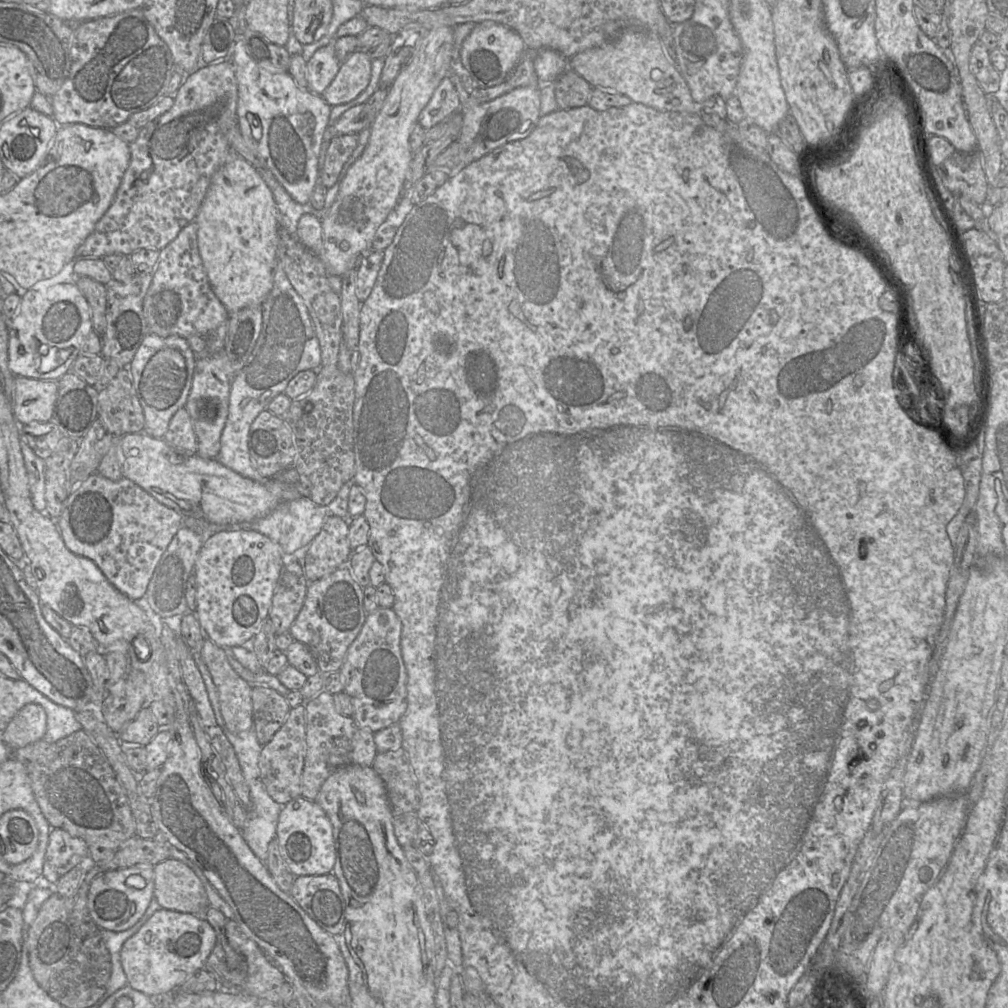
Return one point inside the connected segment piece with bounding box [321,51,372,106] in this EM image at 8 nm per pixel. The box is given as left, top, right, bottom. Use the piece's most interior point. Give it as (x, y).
(354, 75)

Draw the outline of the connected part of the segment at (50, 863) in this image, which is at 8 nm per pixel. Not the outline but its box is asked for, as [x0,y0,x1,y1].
[42,828,89,883]

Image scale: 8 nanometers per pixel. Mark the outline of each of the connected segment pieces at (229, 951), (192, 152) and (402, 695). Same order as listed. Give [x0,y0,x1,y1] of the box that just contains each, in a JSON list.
[[204,906,248,994],[76,60,238,258],[339,607,407,732]]

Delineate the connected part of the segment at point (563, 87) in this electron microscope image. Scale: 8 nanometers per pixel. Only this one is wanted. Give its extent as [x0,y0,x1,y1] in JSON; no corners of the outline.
[553,68,594,110]

